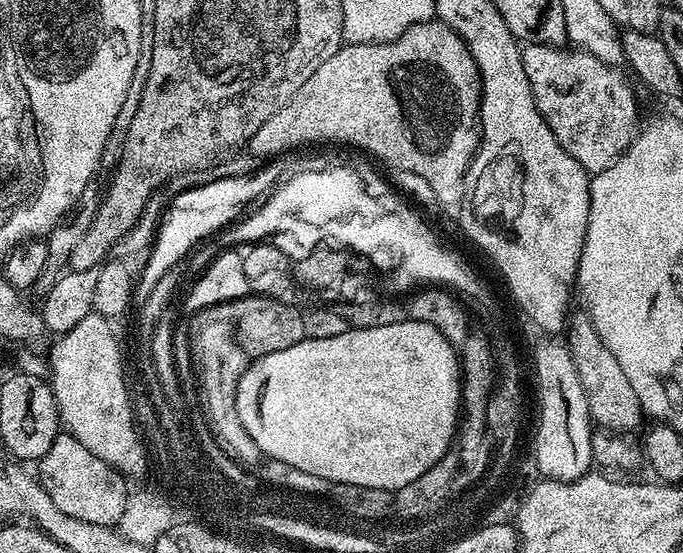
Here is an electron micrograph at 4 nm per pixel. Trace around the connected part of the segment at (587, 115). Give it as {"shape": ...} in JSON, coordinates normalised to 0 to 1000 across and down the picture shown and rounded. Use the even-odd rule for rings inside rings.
{"shape":[[[769,78],[764,87],[764,119],[770,127],[770,141],[776,141],[776,163],[782,170],[782,184],[788,192],[788,199],[794,206],[799,228],[805,228],[811,250],[817,250],[823,271],[829,271],[829,278],[835,278],[835,286],[840,286],[840,293],[846,293],[846,300],[852,300],[862,315],[871,315],[892,304],[918,271],[921,260],[925,259],[925,250],[934,235],[934,222],[931,224],[931,166],[919,154],[921,139],[918,136],[914,139],[908,132],[909,125],[906,121],[884,116],[874,101],[865,101],[862,94],[854,90],[832,92],[830,85],[807,87],[798,80]]]}

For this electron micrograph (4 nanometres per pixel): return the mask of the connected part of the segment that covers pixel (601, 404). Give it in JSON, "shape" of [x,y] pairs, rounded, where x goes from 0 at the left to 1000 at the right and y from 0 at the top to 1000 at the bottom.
{"shape":[[[839,562],[833,570],[829,588],[829,620],[835,647],[840,655],[840,669],[846,669],[846,684],[852,684],[852,705],[858,705],[861,745],[880,776],[925,785],[925,779],[943,758],[946,759],[944,747],[937,736],[934,712],[928,712],[928,698],[922,698],[922,684],[917,684],[911,662],[905,662],[905,647],[899,647],[899,640],[893,640],[893,633],[881,618],[859,562],[848,562]]]}

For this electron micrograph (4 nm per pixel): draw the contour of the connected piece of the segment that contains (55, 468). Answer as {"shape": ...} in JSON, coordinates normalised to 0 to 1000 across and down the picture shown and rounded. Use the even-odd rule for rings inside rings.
{"shape":[[[89,785],[83,788],[82,797],[67,814],[67,821],[56,834],[56,866],[59,875],[73,893],[73,908],[91,922],[91,929],[102,929],[102,937],[120,937],[120,944],[139,944],[142,951],[155,951],[163,955],[174,949],[176,939],[183,939],[186,908],[190,899],[190,888],[183,875],[183,864],[163,846],[143,821],[132,821],[120,799],[114,799],[108,790]]]}

